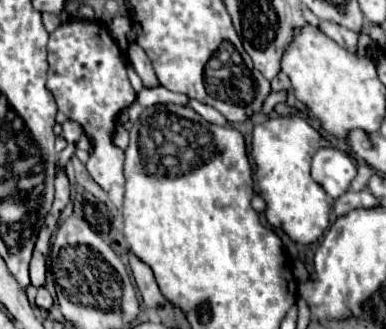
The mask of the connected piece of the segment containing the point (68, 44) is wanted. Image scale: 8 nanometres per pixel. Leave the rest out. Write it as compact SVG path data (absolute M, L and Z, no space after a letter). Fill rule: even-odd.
M71 20L63 22L49 34L47 52L47 88L53 94L59 112L63 112L69 120L79 122L93 142L93 152L87 160L87 170L91 178L103 190L109 190L111 184L125 184L125 152L113 144L113 130L117 114L123 108L131 106L137 94L129 84L121 50L117 48L109 30L97 20Z

